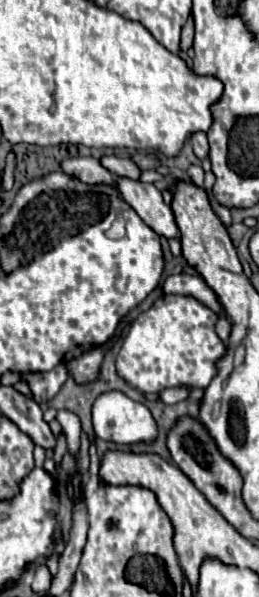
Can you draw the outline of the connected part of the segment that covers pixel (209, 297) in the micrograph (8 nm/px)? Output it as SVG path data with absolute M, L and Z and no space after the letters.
M170 275L164 283L164 293L176 293L176 295L190 295L198 301L202 301L204 305L208 305L218 317L226 317L216 293L206 285L206 281L202 277L194 277L194 275Z

